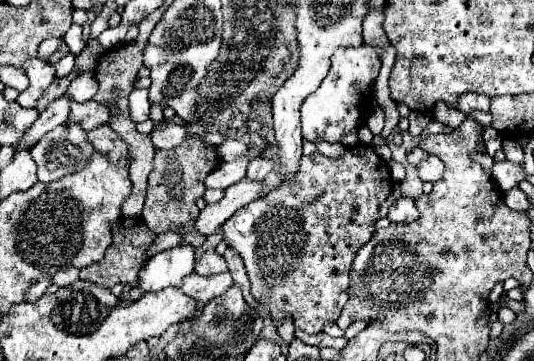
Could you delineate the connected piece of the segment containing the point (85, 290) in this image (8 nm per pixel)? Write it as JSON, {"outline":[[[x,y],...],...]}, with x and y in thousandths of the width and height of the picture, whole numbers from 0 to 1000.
{"outline":[[[144,776],[103,809],[107,848],[99,853],[96,892],[125,925],[174,925],[219,842],[208,803],[174,792],[170,781]]]}

